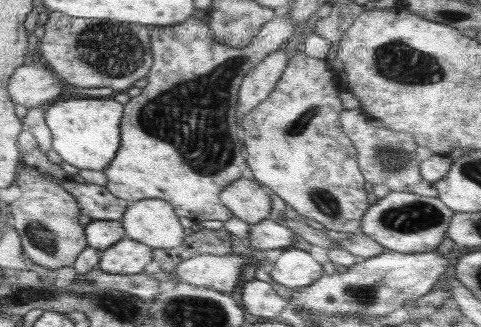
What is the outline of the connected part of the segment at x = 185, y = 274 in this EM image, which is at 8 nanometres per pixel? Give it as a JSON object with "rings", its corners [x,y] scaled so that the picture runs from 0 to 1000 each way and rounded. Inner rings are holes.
{"rings":[[[486,774],[466,783],[416,780],[374,801],[374,813],[366,810],[366,826],[353,838],[364,844],[374,865],[424,872],[480,896],[499,850],[503,820],[534,798],[528,780],[520,786],[520,798]]]}

